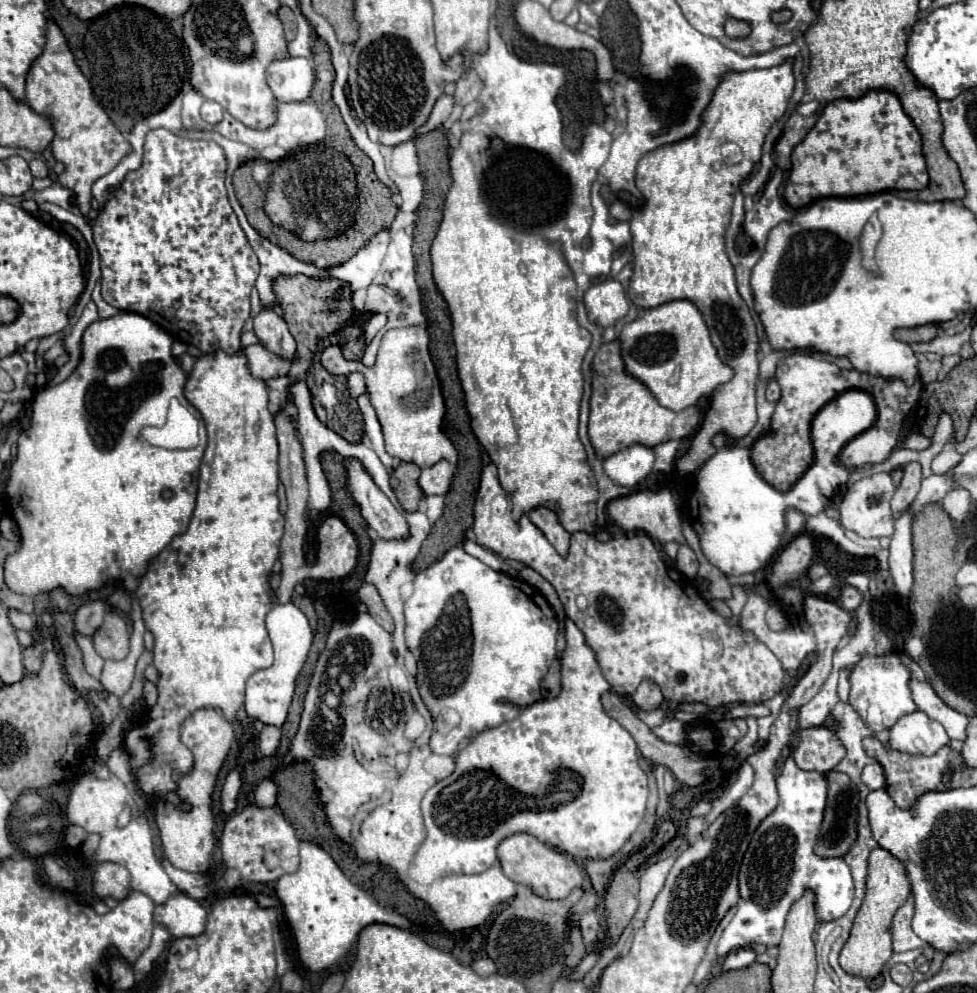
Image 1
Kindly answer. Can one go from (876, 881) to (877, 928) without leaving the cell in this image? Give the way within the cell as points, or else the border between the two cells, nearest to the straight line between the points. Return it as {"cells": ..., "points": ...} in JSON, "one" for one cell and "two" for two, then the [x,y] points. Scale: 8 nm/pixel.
{"cells":"one","points":[[872,906]]}

